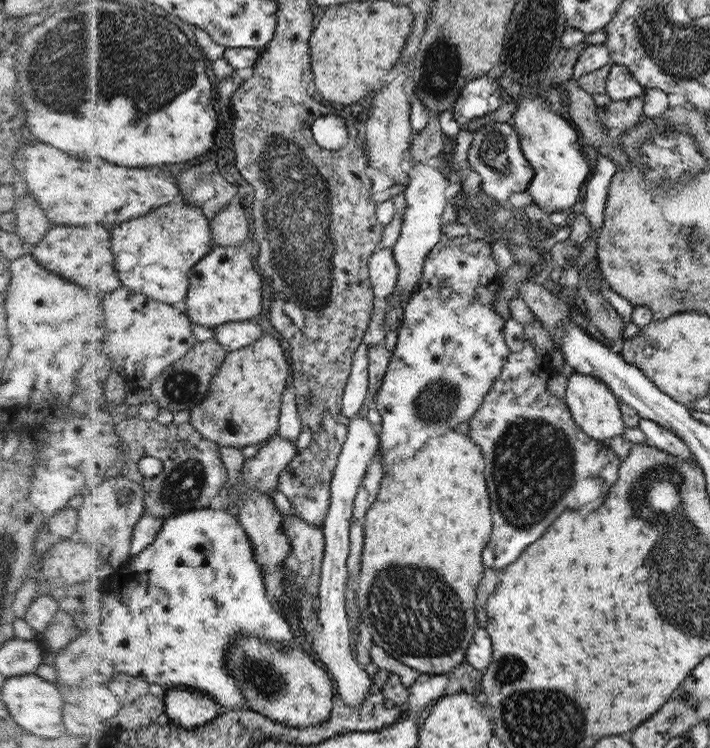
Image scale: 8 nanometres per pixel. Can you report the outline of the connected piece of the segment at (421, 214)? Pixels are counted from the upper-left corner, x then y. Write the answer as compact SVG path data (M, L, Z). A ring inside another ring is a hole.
M416 163L411 164L408 176L409 182L401 188L407 205L404 209L400 238L391 248L398 267L393 294L409 294L419 284L420 277L423 276L422 264L427 260L426 254L431 252L440 240L440 218L448 204L444 192L450 182L446 176L442 176L440 172L432 172L432 168L426 164Z

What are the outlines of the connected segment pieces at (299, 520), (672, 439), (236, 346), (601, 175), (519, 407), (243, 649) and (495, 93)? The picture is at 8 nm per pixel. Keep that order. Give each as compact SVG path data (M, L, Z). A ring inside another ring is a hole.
M296 510L293 512L296 516L286 514L284 524L300 562L298 577L305 579L305 589L313 594L313 598L320 597L327 536L322 527L306 522Z
M642 418L639 421L639 427L646 435L646 444L650 447L674 454L682 461L693 459L693 454L688 450L688 446L678 436L664 429L657 422Z
M238 321L221 324L215 328L215 338L231 353L258 342L264 336L260 324L254 321Z
M598 152L596 170L588 179L586 196L584 196L582 214L588 217L592 230L592 236L599 236L603 226L604 211L606 208L607 194L612 177L617 173L616 165L603 154Z
M528 341L525 342L525 345L518 352L513 352L511 357L507 358L507 364L504 366L500 378L492 385L491 390L485 396L481 408L477 410L475 416L469 421L469 436L476 445L480 446L480 451L484 450L483 458L485 462L488 462L488 490L492 490L492 518L496 518L496 530L491 530L492 546L487 546L486 550L484 550L484 566L488 566L488 568L502 570L508 564L512 564L526 550L526 546L536 542L546 532L546 528L560 516L560 512L564 512L566 508L582 508L586 504L588 504L588 508L600 508L602 502L606 500L606 496L610 494L611 486L614 486L615 482L619 479L619 467L622 465L622 462L616 456L616 452L612 451L612 448L608 447L606 443L592 439L591 435L584 432L583 428L575 420L572 420L573 416L570 416L570 408L562 400L558 402L554 396L500 396L499 380L502 380L502 394L504 394L504 390L508 394L528 394L530 390L544 392L548 377L544 380L538 380L536 384L534 384L534 380L524 380L524 378L534 376L534 372L538 372L540 368L548 370L550 368L548 362L550 362L548 358L538 356L534 347Z
M240 635L229 648L227 667L237 678L252 711L296 729L331 721L338 703L335 679L302 648L300 642L283 647L279 642L258 635Z
M481 76L467 82L462 96L452 108L454 120L461 126L468 124L475 117L484 117L494 112L502 104L501 93L505 93L502 84L496 83L494 78Z

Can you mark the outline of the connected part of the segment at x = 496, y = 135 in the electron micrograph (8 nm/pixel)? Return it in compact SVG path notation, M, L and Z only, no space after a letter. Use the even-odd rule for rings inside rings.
M491 123L475 131L467 162L474 172L480 174L481 188L496 201L508 201L516 192L524 192L535 178L535 170L523 153L519 133L511 123Z

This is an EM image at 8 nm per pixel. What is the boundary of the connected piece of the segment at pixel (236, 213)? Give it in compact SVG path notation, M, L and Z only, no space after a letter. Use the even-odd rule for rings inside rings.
M236 200L230 203L211 221L215 231L215 243L220 246L243 247L252 234L248 212L242 208L242 202Z

